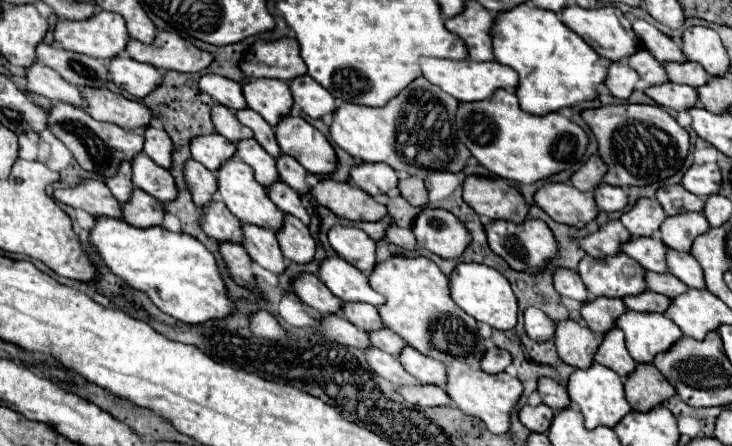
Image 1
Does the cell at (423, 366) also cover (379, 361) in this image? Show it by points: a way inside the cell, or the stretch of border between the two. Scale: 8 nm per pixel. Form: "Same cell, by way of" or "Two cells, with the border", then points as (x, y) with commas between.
Two cells, with the border (397, 357), (404, 370), (408, 374), (415, 376), (419, 383)

